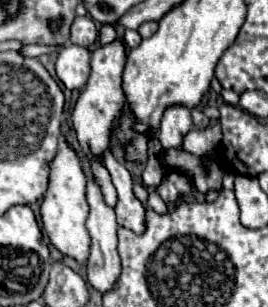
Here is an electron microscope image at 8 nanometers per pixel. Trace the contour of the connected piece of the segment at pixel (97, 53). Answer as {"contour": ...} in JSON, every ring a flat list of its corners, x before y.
{"contour":[[116,38,110,44,92,48,90,56,92,56,92,72,90,72,86,90,80,94,80,98,74,106,72,122,74,122,74,130,78,134,78,142,80,142,80,148,82,148,84,156,92,158,92,172,102,186,104,200,106,200,108,206,114,206,116,204,116,190,110,182,108,170,98,160,98,154,108,150,110,134,118,126,118,118,122,114,122,104,126,102,126,96,124,96,124,90,122,90,122,70,124,70,124,62,126,62,126,48,124,48,122,40]]}

